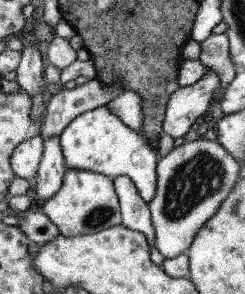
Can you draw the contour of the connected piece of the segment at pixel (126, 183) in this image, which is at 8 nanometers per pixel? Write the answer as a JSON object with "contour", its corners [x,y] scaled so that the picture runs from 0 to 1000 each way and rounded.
{"contour":[[[482,599],[461,609],[461,626],[490,701],[502,772],[584,793],[604,823],[624,830],[633,779],[608,704],[576,677],[551,622],[518,599]]]}

